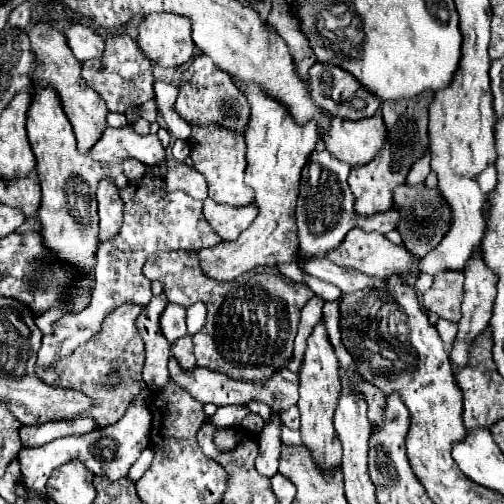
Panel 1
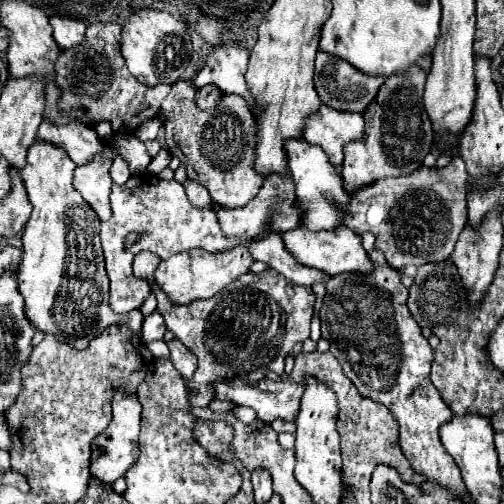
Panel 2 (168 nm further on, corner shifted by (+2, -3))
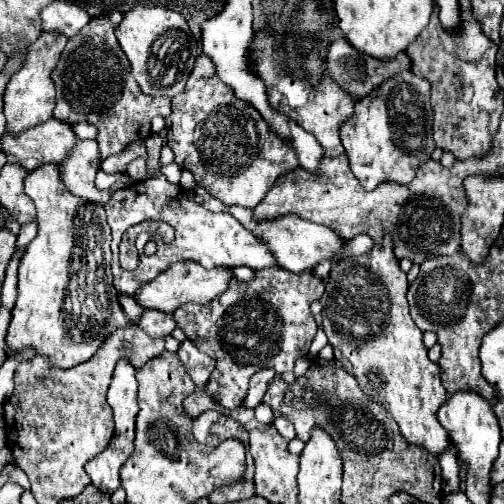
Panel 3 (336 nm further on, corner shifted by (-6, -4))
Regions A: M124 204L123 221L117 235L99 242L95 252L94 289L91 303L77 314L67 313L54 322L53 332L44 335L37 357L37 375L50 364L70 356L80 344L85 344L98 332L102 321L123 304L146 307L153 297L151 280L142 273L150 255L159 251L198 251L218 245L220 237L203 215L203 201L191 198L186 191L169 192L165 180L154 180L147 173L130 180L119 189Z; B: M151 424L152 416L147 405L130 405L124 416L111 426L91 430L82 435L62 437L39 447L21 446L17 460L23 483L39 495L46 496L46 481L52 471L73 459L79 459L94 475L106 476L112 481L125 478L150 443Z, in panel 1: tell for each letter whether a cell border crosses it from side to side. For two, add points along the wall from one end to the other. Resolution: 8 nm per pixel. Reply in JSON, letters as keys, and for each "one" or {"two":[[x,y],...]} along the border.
{"A":"one","B":"one"}

